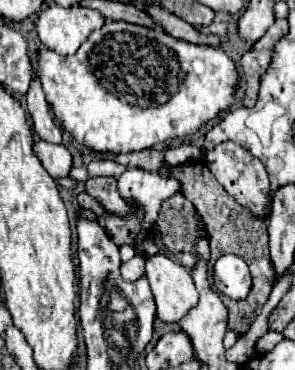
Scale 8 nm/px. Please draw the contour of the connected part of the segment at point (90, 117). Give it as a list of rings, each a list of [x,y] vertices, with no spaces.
[[[105,22],[99,30],[91,32],[73,56],[59,56],[57,52],[41,46],[37,72],[47,102],[63,128],[67,128],[79,144],[95,152],[111,154],[147,150],[161,142],[193,136],[209,120],[231,110],[241,82],[235,62],[221,48],[189,44],[159,28],[129,22]]]

